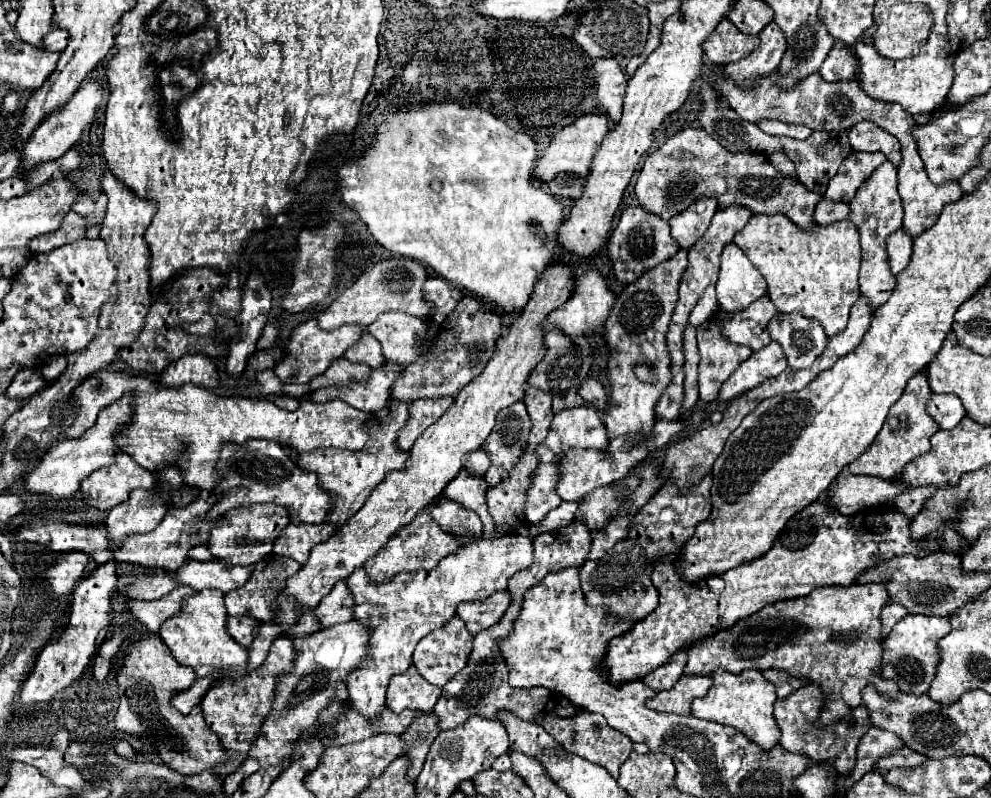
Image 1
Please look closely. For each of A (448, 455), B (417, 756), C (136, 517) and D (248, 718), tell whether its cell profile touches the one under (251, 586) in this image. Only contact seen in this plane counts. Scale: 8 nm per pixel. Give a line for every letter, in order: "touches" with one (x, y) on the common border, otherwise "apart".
A: touches (278, 596)
B: apart
C: apart
D: touches (225, 605)

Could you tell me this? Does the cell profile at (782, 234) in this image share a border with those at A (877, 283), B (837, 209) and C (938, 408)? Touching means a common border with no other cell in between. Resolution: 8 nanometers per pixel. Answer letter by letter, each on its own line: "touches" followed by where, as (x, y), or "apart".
A: touches (860, 254)
B: touches (833, 222)
C: apart

